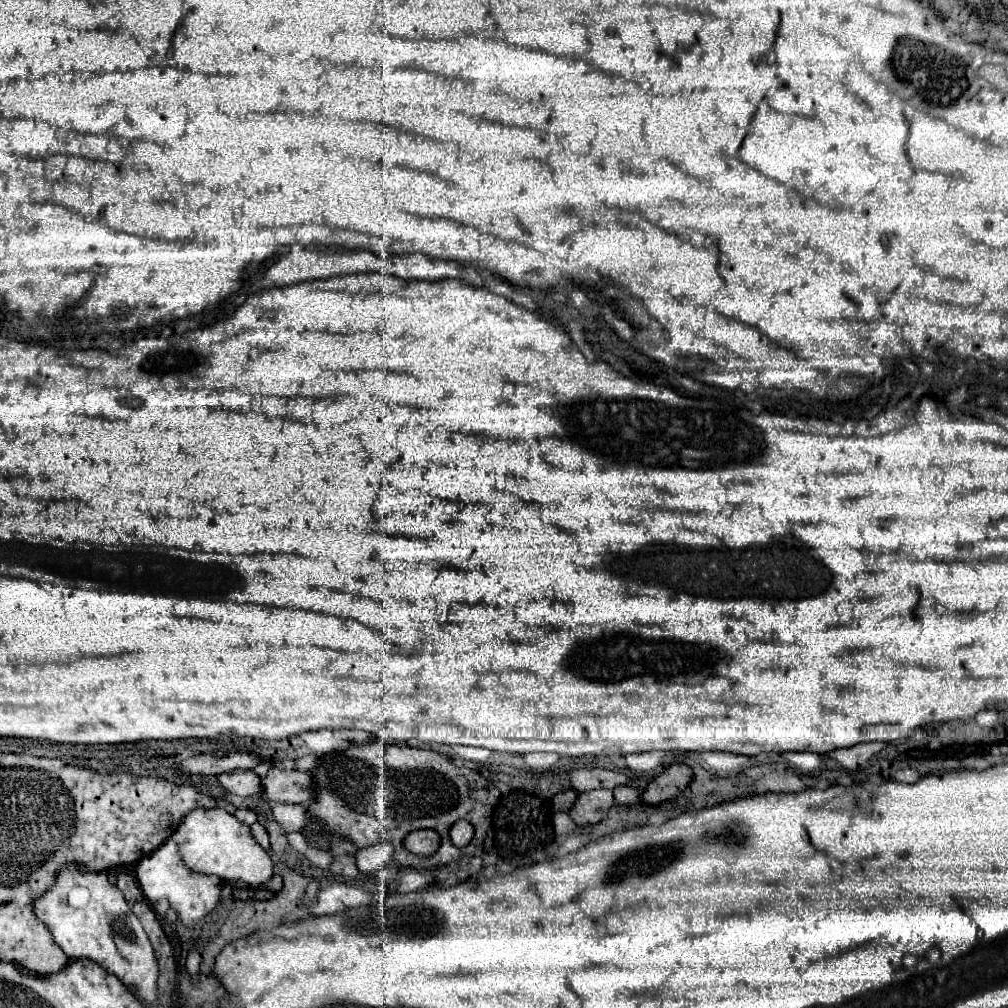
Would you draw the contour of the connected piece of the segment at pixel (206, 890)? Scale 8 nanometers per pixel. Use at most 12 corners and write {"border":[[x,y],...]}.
{"border":[[167,840],[137,878],[153,904],[167,898],[193,926],[217,906],[221,880],[191,872]]}

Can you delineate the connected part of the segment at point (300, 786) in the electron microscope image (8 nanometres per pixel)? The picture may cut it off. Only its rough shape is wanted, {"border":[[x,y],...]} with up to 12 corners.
{"border":[[269,770],[263,798],[305,804],[315,800],[311,772]]}

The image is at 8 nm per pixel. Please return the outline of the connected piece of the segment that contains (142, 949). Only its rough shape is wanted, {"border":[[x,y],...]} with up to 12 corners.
{"border":[[67,864],[33,902],[69,958],[146,1004],[157,960],[107,872]]}

